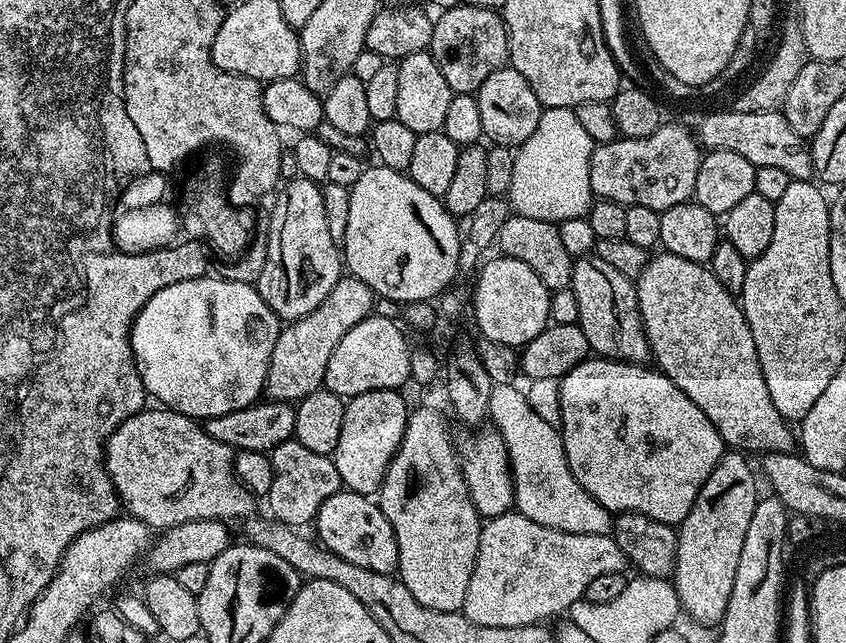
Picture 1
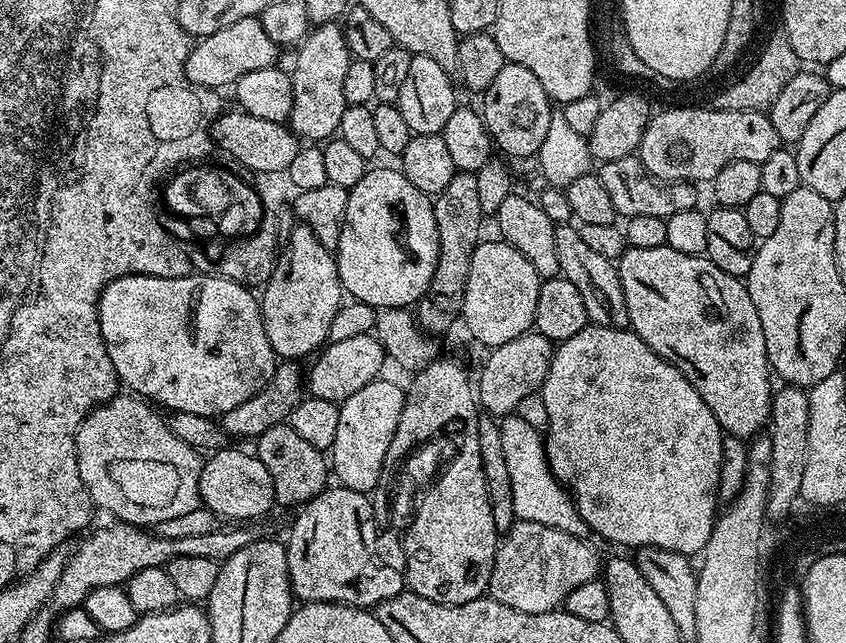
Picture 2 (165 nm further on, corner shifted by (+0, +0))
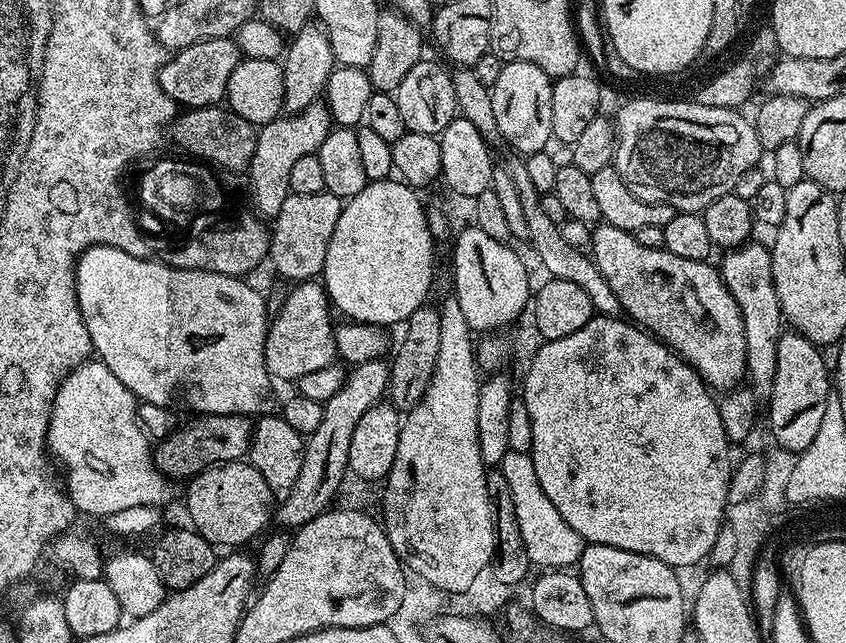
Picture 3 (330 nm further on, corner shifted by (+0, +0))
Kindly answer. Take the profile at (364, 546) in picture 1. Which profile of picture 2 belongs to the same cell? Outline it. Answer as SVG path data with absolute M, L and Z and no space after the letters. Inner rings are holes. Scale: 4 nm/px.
M329 486L295 513L296 521L288 532L286 547L288 577L297 601L348 604L352 608L372 610L386 598L405 591L403 571L395 572L376 557L378 521L373 501L368 499L365 493Z

